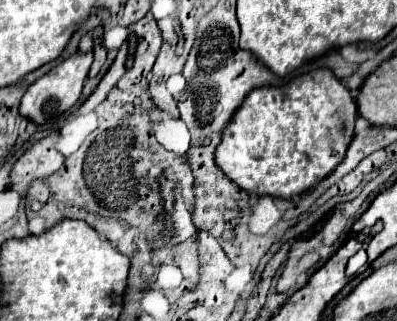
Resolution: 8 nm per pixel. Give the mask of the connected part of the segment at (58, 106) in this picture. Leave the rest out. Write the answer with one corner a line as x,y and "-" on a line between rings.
76,51
74,55
70,55
68,59
64,59
62,63
58,63
54,69
50,69
46,75
42,75
40,79
36,79
26,89
26,93
22,97
22,103
20,103
20,113
26,115
30,121
34,121
38,125
44,125
46,121
56,119
58,115
62,115
64,111
68,111
80,99
82,85
84,85
84,79
88,77
90,65
92,65
92,51
88,51
88,53

